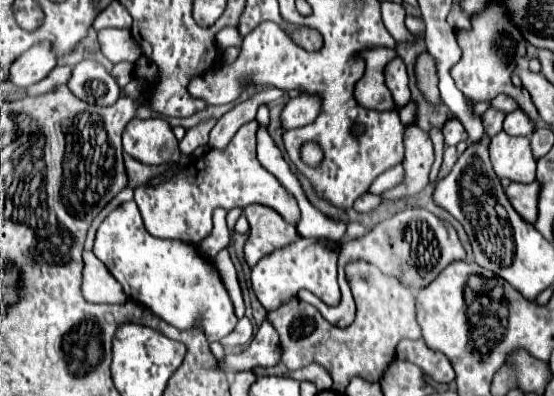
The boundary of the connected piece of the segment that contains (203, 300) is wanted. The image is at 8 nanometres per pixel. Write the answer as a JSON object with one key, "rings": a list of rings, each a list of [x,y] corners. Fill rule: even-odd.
{"rings":[[[135,201],[119,205],[105,217],[97,229],[93,253],[107,265],[131,301],[143,303],[167,323],[189,329],[201,319],[209,343],[223,339],[235,329],[237,317],[233,303],[213,263],[209,263],[195,245],[151,237],[143,227]]]}

